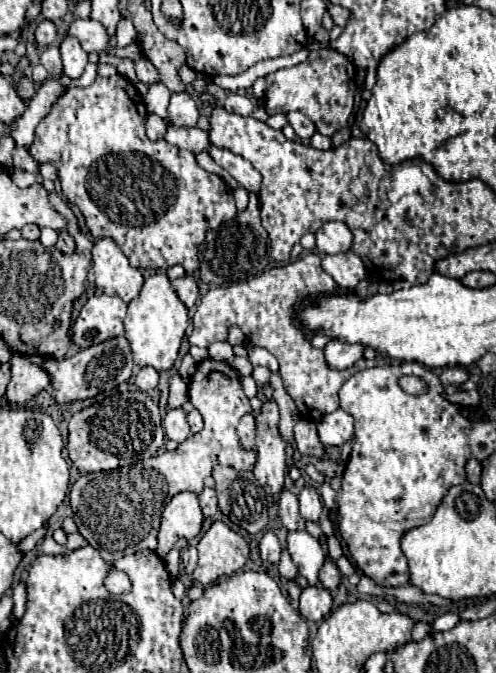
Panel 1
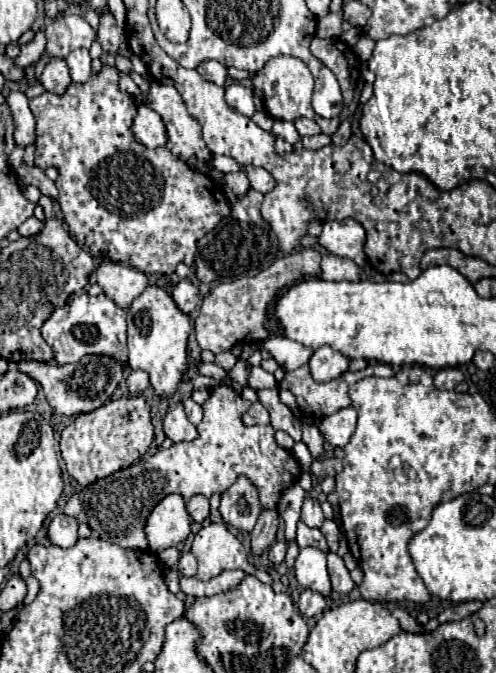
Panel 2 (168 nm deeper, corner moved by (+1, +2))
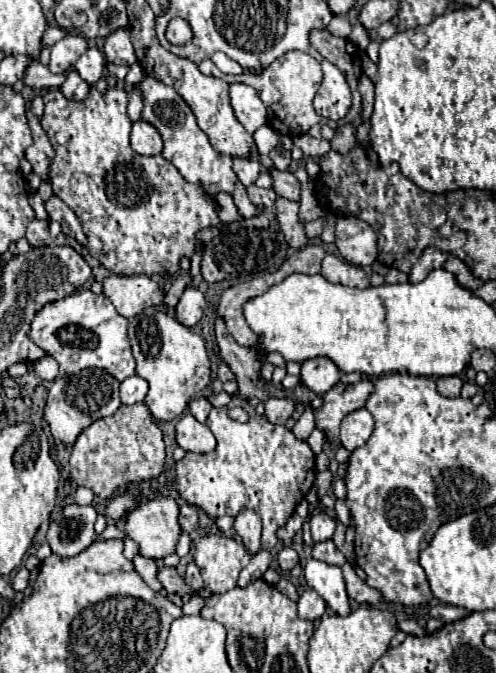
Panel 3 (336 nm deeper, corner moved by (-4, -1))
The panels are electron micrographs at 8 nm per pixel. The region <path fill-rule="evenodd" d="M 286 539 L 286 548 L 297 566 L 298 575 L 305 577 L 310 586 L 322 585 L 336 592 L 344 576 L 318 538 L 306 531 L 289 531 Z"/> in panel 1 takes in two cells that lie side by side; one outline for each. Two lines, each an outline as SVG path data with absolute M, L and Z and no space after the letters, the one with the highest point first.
M289 531L286 539L286 548L297 566L298 575L305 577L310 586L320 585L319 571L327 555L325 546L306 531Z
M326 555L326 562L324 562L321 570L319 571L319 582L326 590L336 592L340 584L342 584L344 576L339 572L335 561Z

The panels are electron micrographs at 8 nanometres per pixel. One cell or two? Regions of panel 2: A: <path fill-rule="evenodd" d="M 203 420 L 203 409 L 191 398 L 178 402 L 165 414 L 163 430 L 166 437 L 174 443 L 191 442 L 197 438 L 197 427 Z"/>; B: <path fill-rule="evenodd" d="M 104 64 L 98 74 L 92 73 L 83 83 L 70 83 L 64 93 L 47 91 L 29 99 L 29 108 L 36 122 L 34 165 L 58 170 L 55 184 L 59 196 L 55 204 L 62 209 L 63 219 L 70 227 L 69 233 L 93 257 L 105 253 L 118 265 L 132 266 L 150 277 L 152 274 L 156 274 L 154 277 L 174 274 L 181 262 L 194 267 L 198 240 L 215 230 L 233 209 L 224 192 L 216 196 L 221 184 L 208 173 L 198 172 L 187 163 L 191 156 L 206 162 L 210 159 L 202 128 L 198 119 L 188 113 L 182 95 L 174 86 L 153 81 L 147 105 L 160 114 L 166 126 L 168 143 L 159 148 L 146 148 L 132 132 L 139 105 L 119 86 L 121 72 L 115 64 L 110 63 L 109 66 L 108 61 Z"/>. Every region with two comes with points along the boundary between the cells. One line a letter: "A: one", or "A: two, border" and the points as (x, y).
A: two, border (183, 402), (185, 416), (196, 427)
B: two, border (165, 147), (176, 155), (186, 161)

